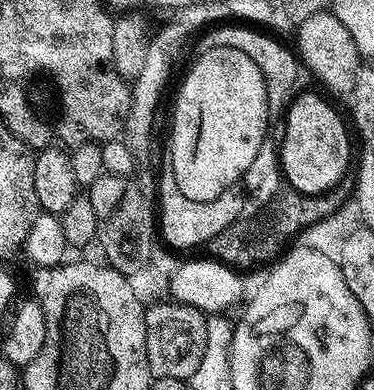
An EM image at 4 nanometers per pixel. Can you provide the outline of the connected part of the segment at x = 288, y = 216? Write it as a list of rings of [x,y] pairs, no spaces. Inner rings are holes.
[[[348,171],[327,192],[309,195],[295,190],[287,180],[278,179],[272,183],[268,193],[259,193],[256,197],[251,195],[246,198],[237,219],[206,244],[206,252],[211,252],[208,254],[214,260],[236,271],[248,271],[247,269],[255,269],[258,265],[270,266],[283,256],[302,229],[329,220],[347,200],[350,202],[354,198],[356,184],[356,174]]]

